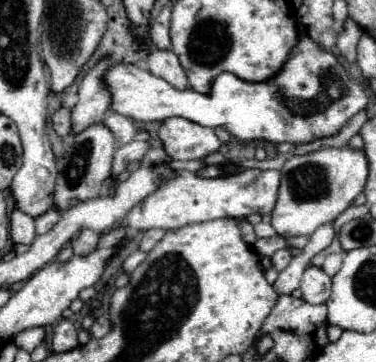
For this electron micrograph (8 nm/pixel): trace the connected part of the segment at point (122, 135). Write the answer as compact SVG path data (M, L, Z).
M111 114L111 116L107 116L105 118L105 126L109 126L111 132L115 134L117 146L123 146L123 144L131 142L133 136L135 136L135 132L137 132L135 126L133 126L133 122L131 122L131 118L127 118L123 114Z

